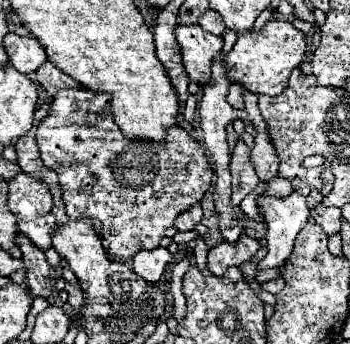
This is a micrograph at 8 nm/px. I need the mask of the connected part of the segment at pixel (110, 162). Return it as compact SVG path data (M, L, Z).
M62 89L52 99L48 117L38 125L38 149L42 161L58 173L62 199L70 219L92 217L102 221L102 245L112 257L130 259L138 251L156 249L164 231L172 227L174 217L190 205L198 203L212 183L212 169L204 155L204 149L182 127L170 127L166 143L154 145L144 139L126 139L108 107L106 93L92 93L88 89Z

